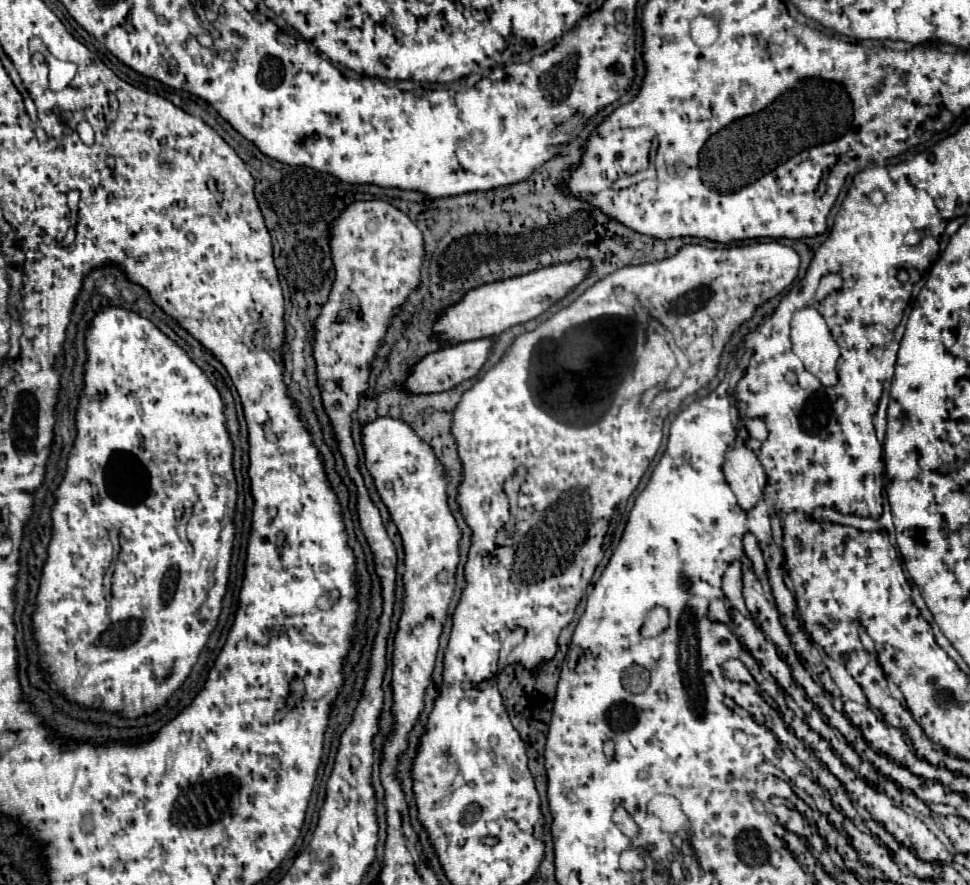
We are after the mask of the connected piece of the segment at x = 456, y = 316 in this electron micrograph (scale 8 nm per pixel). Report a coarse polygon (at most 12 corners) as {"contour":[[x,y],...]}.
{"contour":[[589,260],[473,288],[435,320],[459,344],[533,320]]}

